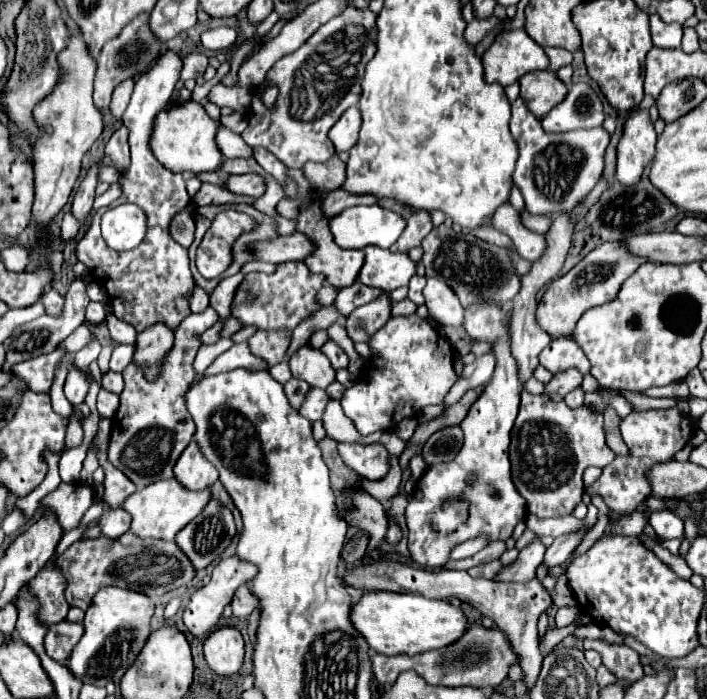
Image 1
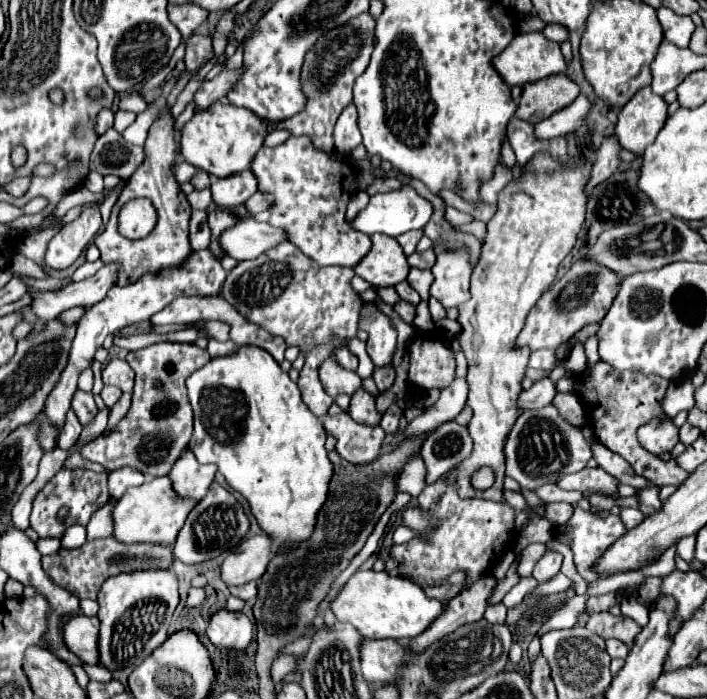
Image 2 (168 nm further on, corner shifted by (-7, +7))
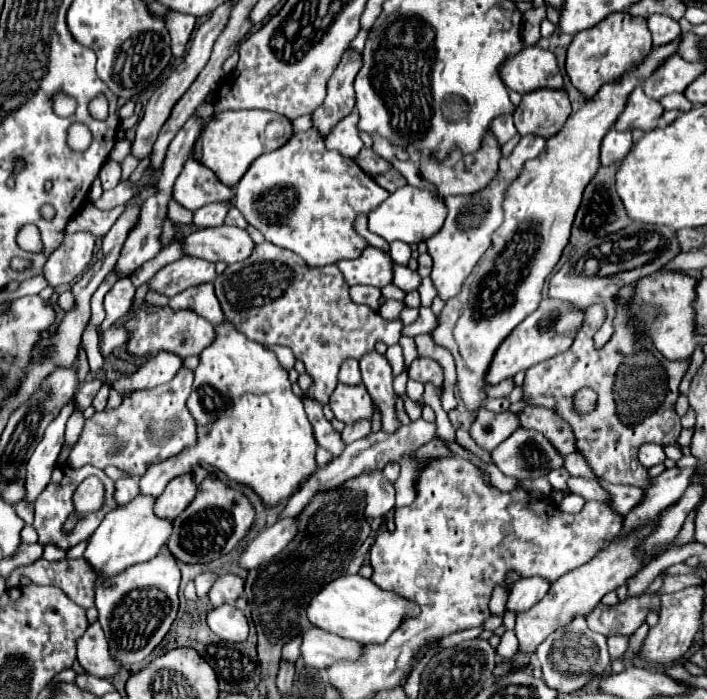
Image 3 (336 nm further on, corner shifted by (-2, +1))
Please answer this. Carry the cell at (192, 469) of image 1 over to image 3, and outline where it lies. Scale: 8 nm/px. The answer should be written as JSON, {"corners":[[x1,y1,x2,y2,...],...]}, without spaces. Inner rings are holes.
{"corners":[[191,473,179,475,157,497,155,513,159,517,163,517,163,519,171,519,173,521,195,499,195,493,197,493,197,485,195,485]]}

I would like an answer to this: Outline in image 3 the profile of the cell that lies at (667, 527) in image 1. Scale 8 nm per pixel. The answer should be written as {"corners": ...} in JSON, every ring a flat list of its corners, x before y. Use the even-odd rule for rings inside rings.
{"corners":[[601,483,609,493,611,493,611,497,613,497,613,507,619,511,619,513,623,513,623,515,627,515,631,509,635,509,639,503,641,503,641,499,643,499,643,491,641,489,637,489,637,487,623,487,623,485,611,485,611,483]]}

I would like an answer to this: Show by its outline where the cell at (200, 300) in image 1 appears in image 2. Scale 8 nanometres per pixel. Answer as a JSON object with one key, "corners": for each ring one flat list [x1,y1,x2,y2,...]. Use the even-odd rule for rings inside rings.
{"corners":[[210,249,192,251,184,259,184,263,180,263,178,267,168,267,168,269,162,269,158,273,142,275,136,283,130,283,126,287,116,285,116,287,112,287,112,291,108,291,104,301,88,307,84,317,80,319,76,339,72,341,68,367,64,369,64,375,60,377,60,383,54,387,52,395,46,399,44,413,46,413,48,421,52,423,52,427,62,431,64,421,66,421,66,413,70,411,72,397,78,389,78,377,86,367,90,367,90,363,94,361,96,349,104,343,104,339,110,333,116,333,122,327,132,325,132,323,148,321,154,313,164,309,176,297,182,297,182,295,216,295,216,293,220,293,220,283,224,283,224,279,226,279,226,271,222,269,218,257]]}

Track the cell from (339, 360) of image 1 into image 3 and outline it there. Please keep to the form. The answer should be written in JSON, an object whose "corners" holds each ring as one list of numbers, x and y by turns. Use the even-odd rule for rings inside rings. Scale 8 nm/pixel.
{"corners":[[357,359,343,361,343,367,339,369,339,381,345,383,345,385,359,385,361,383,361,373,359,373,359,361]]}

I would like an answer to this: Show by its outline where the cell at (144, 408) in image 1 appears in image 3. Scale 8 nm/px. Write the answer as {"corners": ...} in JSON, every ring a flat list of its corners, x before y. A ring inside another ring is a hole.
{"corners":[[181,367,177,375,159,387,143,389,127,395,113,411,95,413,85,421,85,427,75,443,67,465,79,469,83,465,95,465,105,469,109,465,127,471,133,477,141,477,149,465,161,463,177,455,183,447,195,443,195,421,185,405,193,383,193,371]]}

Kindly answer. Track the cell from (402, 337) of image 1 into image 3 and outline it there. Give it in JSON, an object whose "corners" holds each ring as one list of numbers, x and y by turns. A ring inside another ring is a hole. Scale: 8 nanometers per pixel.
{"corners":[[417,357,411,367,409,367,411,379,419,383,433,383,435,387,443,387,443,369,437,361,427,359,427,357]]}

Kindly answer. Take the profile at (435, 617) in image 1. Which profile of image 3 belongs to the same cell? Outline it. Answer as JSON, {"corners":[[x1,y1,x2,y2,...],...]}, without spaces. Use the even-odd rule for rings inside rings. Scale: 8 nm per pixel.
{"corners":[[361,575,337,577,313,597,307,609,307,617,315,627,359,643,387,641,387,637,395,629,399,629,399,625,403,625,407,617,415,617,415,613,419,613,419,607,413,605,413,601,407,601,405,597,395,597,395,593,379,589,379,585]]}

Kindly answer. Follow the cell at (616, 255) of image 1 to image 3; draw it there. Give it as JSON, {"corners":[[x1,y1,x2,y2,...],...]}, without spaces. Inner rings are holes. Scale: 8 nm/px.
{"corners":[[545,297,541,305,501,343,487,371,487,381,497,385,499,381,513,377,517,371,527,371,529,367,567,351,575,339,575,333,579,331,579,325,583,325,581,309,571,309,571,305,561,305,561,301,551,301]]}

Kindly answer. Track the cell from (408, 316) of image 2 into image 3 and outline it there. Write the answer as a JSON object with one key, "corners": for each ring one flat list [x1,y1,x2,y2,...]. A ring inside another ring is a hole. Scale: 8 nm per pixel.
{"corners":[[269,241,257,245,247,261,227,265,213,281,213,287,225,319,241,329,245,337,261,345,285,345,305,363,313,385,303,397,315,397,321,405,327,405,337,385,343,359,359,359,375,347,375,341,395,345,403,329,401,319,389,321,379,311,353,303,349,285,343,281,337,265,307,269,295,253,275,247]]}

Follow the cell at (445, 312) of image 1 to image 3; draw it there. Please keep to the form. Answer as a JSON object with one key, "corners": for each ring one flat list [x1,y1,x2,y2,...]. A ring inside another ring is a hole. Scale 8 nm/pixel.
{"corners":[[535,135,521,137,521,141,515,147,515,151,511,153,511,157,501,159,499,175,495,177,495,181,487,189,483,189,483,191,479,191,475,195,467,195,467,197,447,197,445,199,445,205,447,205,447,211,449,211,447,219,445,219,445,225,435,237,427,239,429,255,433,257,431,281,433,281,433,287,437,289,437,295,443,301,449,301,451,297,459,295,467,275,471,273,475,263,481,259,481,255,489,249,491,233,503,221,501,203,503,203,503,195,505,195,507,185,519,175,523,163,527,159,537,157,543,149,545,149,545,139,543,137,535,137]]}

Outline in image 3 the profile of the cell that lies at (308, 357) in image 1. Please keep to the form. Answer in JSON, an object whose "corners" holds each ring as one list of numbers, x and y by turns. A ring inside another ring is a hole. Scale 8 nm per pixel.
{"corners":[[337,383,335,391,329,397,329,407,337,419,343,423,353,423,357,419,369,419,373,415,371,397,367,397,367,389,363,385,343,385]]}

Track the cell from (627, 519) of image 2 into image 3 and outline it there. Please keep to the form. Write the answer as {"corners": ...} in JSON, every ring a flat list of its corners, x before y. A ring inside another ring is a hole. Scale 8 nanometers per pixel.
{"corners":[[571,477,569,479,569,491,571,493,577,493,581,495,583,499,589,499,589,501,603,501,605,505,611,507,611,499,609,499,609,493,597,483,597,481,591,481,591,479,581,479,581,477]]}

